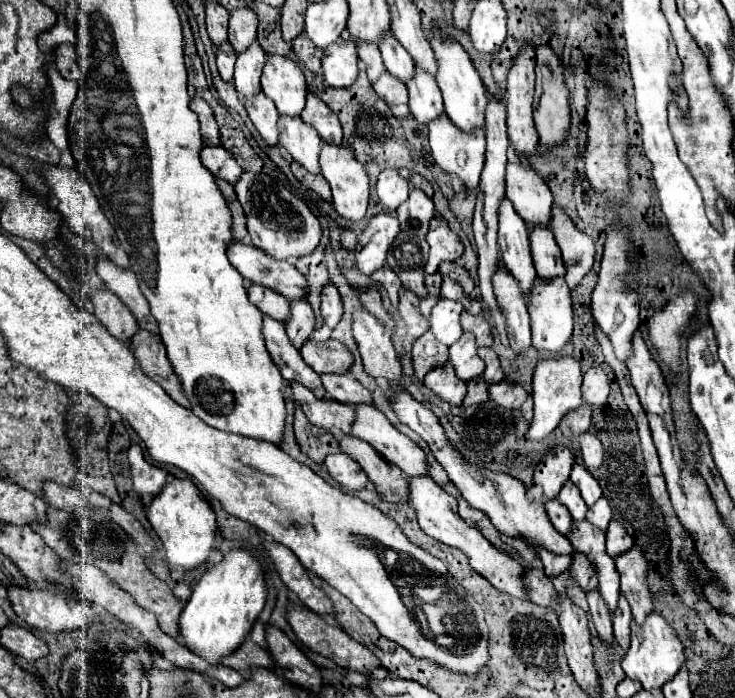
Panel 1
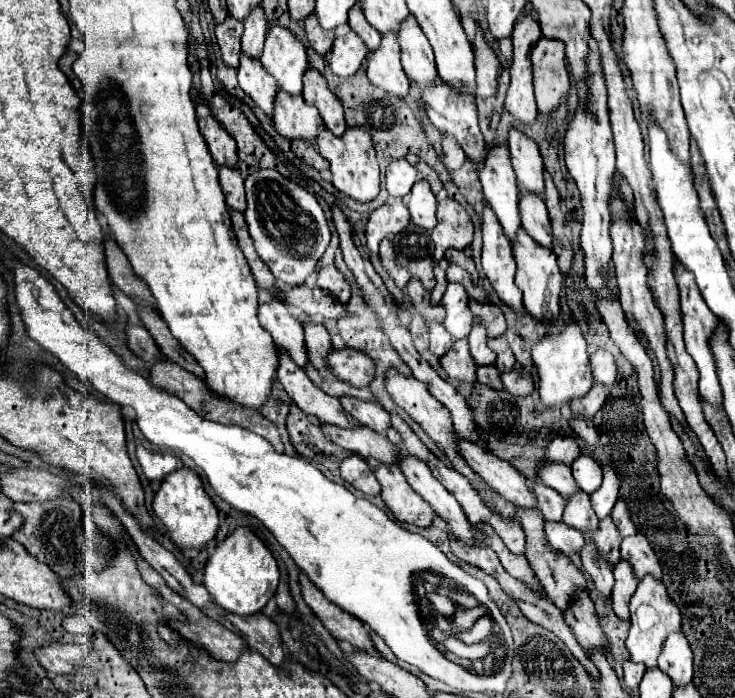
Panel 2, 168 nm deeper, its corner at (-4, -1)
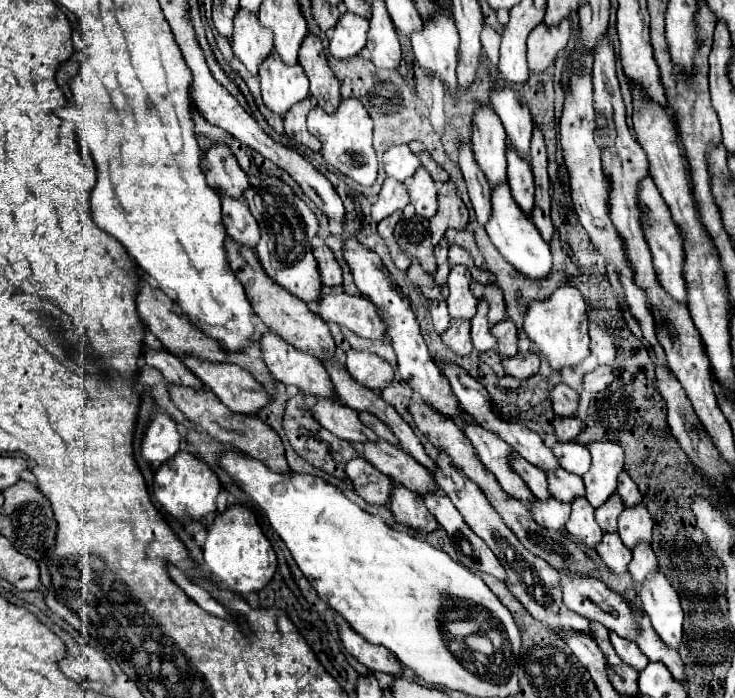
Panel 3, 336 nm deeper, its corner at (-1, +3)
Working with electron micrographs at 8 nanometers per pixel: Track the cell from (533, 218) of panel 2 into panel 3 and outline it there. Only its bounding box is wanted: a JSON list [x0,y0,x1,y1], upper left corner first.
[507,146,535,216]

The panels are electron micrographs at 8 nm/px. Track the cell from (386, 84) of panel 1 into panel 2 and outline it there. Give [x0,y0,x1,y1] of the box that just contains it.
[366,36,410,98]

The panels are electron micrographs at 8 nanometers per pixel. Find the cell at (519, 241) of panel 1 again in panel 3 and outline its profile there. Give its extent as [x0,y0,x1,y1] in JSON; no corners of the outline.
[473,106,507,186]

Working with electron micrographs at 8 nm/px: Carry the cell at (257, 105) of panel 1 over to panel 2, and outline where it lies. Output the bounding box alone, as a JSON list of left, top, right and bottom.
[238,56,276,118]

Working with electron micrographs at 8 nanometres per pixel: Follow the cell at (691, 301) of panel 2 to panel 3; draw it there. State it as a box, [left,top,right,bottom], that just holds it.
[637,176,687,304]

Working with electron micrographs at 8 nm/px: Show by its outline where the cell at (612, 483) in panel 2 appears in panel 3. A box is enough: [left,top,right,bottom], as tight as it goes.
[583,442,623,508]

